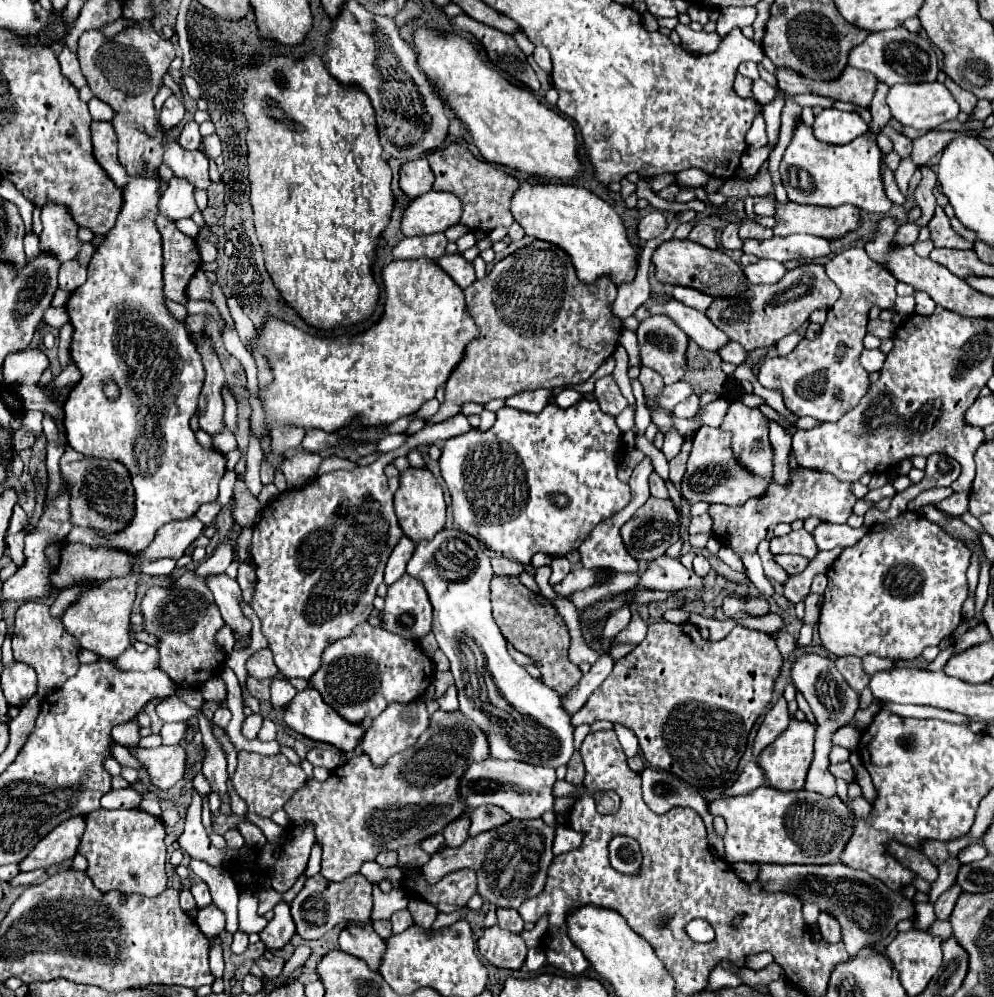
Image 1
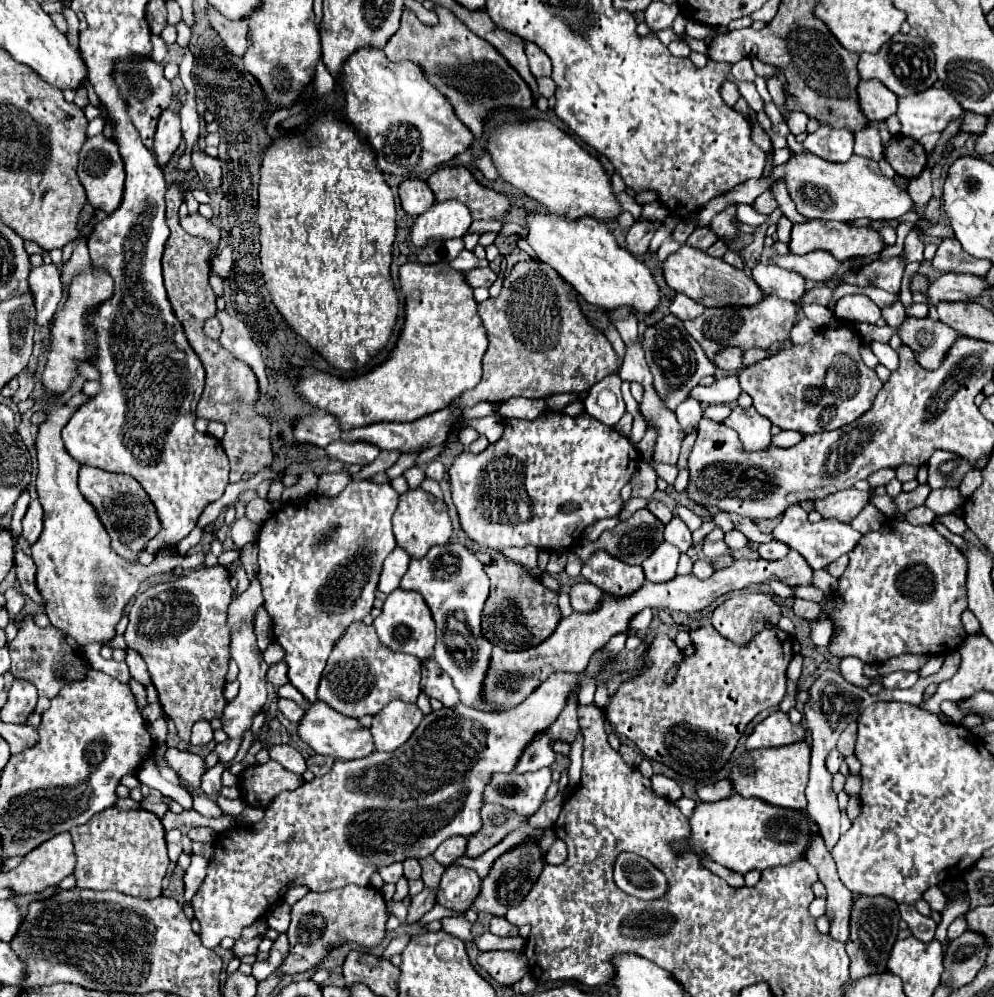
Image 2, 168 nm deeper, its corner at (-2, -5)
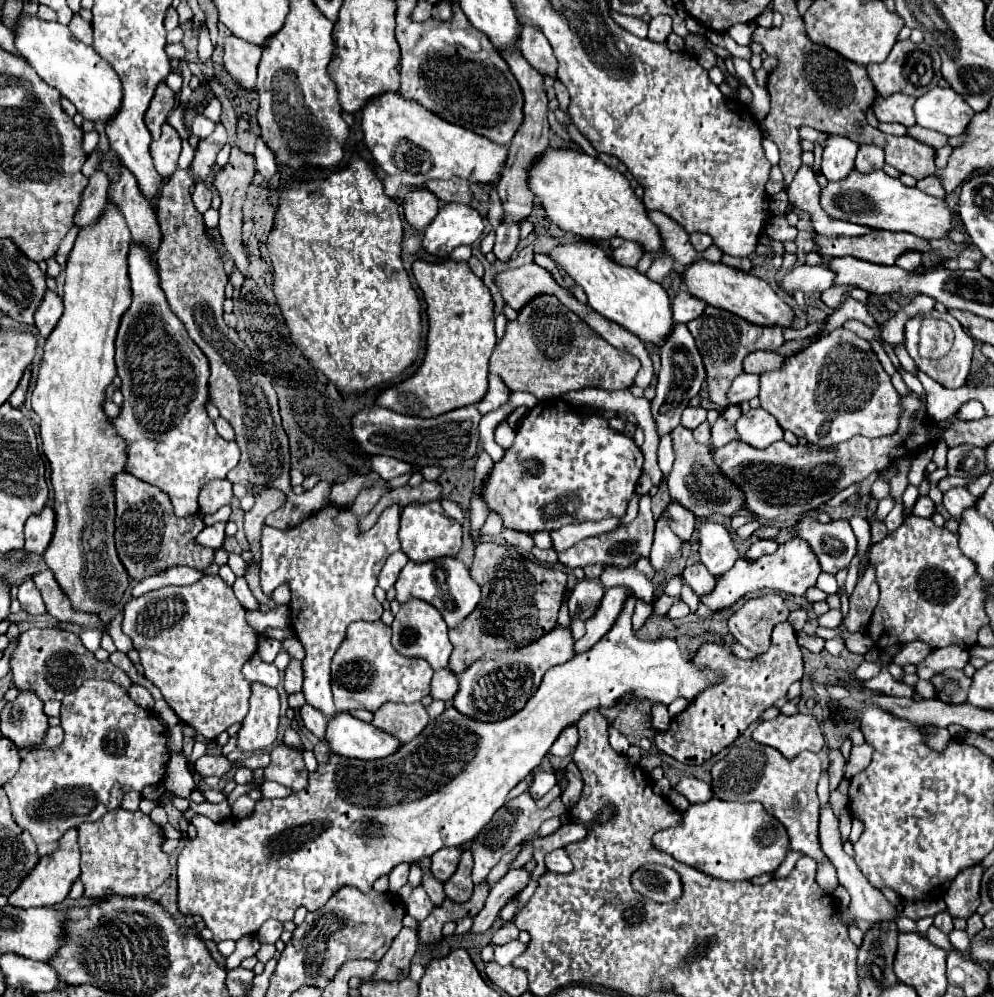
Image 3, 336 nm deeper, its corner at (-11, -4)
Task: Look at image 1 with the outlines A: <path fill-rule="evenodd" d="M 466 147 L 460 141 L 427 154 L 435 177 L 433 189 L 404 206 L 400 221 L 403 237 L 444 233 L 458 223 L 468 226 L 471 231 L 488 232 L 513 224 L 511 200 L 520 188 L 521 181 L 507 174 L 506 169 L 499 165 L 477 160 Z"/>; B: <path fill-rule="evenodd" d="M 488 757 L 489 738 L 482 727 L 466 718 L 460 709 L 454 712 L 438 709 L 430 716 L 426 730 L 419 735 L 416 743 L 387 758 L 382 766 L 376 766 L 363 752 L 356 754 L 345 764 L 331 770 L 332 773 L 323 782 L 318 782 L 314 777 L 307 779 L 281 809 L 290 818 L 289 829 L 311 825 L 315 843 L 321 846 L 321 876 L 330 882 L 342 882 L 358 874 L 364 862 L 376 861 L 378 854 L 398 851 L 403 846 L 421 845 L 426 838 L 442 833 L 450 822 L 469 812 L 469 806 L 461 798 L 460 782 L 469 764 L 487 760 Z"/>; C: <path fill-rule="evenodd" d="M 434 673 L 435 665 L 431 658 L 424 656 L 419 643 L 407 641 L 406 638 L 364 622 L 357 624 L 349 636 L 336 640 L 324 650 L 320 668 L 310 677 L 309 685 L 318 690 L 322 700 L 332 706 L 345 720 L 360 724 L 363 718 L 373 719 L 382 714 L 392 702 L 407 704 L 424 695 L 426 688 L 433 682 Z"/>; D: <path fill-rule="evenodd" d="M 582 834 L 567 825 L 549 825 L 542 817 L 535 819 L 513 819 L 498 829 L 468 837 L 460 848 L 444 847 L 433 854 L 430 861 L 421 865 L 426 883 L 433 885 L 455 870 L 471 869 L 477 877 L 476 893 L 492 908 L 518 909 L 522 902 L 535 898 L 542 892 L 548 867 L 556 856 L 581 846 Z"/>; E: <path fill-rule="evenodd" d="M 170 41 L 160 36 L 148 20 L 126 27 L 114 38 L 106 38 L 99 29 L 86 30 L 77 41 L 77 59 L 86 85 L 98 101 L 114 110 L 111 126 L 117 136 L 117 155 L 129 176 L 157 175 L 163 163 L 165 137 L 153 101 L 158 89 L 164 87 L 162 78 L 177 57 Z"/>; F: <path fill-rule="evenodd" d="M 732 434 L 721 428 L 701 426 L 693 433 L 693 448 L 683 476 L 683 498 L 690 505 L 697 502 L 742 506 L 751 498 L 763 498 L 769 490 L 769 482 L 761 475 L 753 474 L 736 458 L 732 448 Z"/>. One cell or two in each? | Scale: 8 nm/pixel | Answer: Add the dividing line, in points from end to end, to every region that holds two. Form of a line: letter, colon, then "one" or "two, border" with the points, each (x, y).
A: two, border (432, 189), (449, 191), (457, 197), (462, 205), (460, 222)
B: one
C: one
D: two, border (559, 825), (555, 829), (552, 841), (551, 851), (554, 857)
E: one
F: one

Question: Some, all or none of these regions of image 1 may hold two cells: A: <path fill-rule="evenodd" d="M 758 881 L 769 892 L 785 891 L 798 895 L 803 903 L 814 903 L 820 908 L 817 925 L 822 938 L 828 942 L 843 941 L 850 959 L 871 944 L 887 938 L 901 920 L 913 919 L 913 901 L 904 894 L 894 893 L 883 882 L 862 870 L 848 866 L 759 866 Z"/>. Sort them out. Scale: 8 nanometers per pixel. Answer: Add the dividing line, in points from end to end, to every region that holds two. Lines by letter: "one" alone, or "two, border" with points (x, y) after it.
A: two, border (820, 911), (825, 910), (829, 912), (837, 920), (842, 940)

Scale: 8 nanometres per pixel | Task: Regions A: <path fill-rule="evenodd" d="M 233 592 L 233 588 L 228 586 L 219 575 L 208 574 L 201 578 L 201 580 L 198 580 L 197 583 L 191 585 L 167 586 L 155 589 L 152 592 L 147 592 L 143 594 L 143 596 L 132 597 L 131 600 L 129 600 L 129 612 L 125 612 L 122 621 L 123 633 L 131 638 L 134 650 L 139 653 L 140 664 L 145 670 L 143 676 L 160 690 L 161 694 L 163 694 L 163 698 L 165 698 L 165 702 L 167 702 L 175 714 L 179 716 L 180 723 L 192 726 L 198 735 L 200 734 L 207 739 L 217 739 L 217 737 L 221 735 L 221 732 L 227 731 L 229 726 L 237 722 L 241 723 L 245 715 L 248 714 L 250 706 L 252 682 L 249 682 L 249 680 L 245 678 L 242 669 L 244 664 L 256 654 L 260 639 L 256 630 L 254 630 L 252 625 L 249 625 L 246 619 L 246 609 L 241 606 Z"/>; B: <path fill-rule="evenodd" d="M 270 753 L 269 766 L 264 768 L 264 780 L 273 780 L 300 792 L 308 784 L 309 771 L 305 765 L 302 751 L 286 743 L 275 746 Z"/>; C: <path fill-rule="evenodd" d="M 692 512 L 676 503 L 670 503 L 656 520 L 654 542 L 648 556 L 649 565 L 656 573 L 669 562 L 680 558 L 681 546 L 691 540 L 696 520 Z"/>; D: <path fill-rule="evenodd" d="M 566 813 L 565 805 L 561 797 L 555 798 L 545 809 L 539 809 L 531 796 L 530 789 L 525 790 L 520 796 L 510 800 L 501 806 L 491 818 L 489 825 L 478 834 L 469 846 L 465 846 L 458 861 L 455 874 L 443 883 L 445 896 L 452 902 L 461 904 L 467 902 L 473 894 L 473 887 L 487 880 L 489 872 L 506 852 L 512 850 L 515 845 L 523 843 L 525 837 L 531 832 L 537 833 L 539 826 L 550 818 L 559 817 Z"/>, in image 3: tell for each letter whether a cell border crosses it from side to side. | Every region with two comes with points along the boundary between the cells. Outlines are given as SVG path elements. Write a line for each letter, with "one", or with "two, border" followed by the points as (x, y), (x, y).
A: one
B: one
C: two, border (665, 510), (669, 527), (681, 543)
D: two, border (469, 846), (473, 859), (471, 880), (474, 885)

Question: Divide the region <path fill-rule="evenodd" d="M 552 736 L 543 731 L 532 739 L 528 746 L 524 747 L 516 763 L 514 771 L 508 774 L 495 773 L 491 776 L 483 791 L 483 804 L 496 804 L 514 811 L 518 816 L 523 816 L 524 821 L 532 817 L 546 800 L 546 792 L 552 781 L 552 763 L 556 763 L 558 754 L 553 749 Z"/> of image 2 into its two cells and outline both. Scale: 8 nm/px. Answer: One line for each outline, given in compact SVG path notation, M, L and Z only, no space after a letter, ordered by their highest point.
M543 731L537 734L535 739L522 750L514 772L519 774L535 772L556 763L558 754L553 749L553 742L549 732Z
M544 767L524 774L495 773L483 791L483 804L501 805L526 821L545 803L546 792L553 783L552 772L550 767Z

